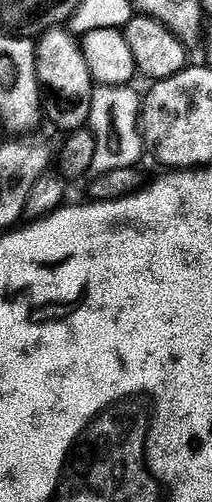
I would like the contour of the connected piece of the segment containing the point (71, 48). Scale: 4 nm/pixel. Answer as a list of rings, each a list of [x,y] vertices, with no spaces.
[[[53,28],[39,35],[36,42],[36,71],[40,85],[45,91],[57,94],[56,126],[63,132],[83,130],[89,125],[94,83],[92,73],[86,64],[83,45],[77,35],[68,28]]]

